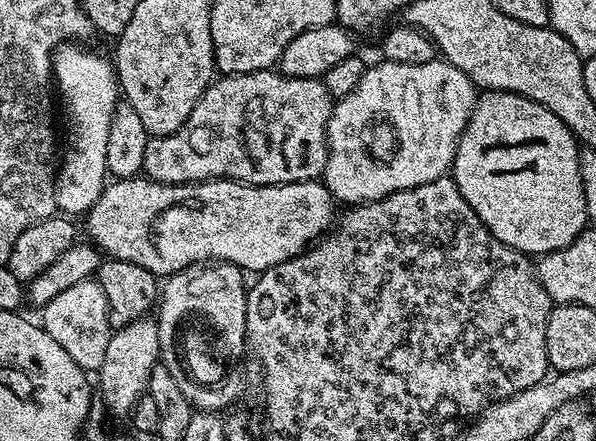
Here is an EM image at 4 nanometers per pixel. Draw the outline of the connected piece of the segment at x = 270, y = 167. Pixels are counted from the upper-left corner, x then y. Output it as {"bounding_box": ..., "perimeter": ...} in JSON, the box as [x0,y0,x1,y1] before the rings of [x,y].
{"bounding_box":[143,69,335,185],"perimeter":[[[265,69],[259,72],[248,72],[247,75],[222,75],[214,79],[201,96],[201,101],[191,110],[187,122],[179,126],[170,136],[155,136],[147,142],[147,150],[143,154],[143,172],[156,184],[197,184],[200,180],[229,179],[251,185],[281,185],[291,182],[320,179],[326,168],[329,150],[326,146],[325,126],[330,120],[335,100],[324,81],[315,79],[297,79],[284,76],[280,72]]]}

